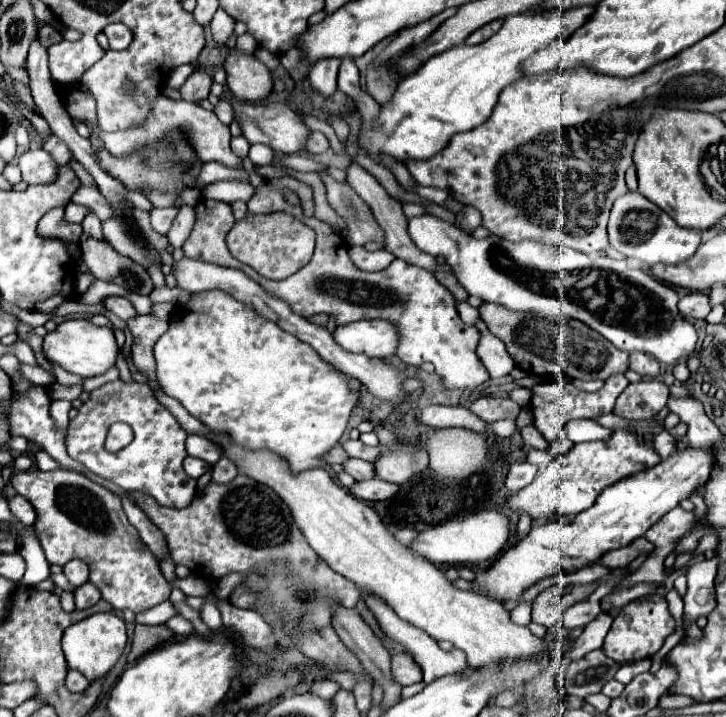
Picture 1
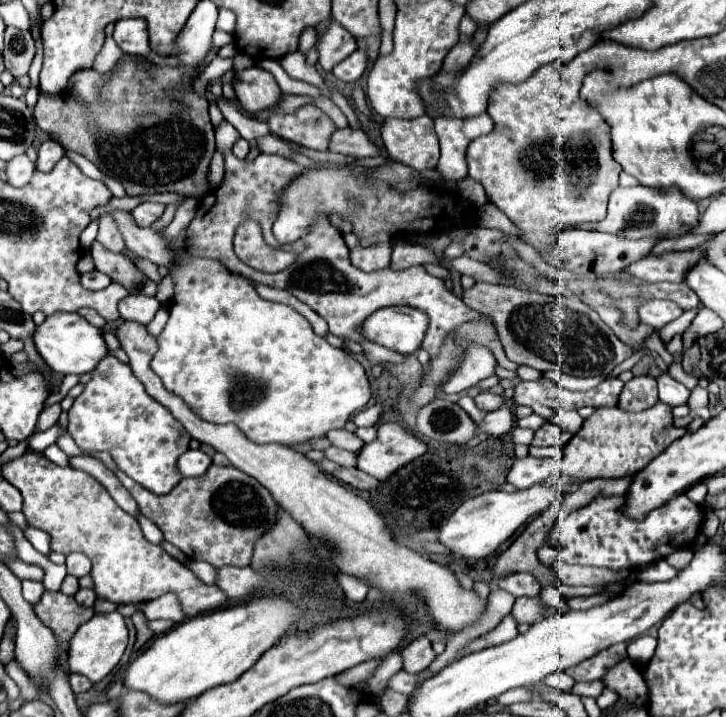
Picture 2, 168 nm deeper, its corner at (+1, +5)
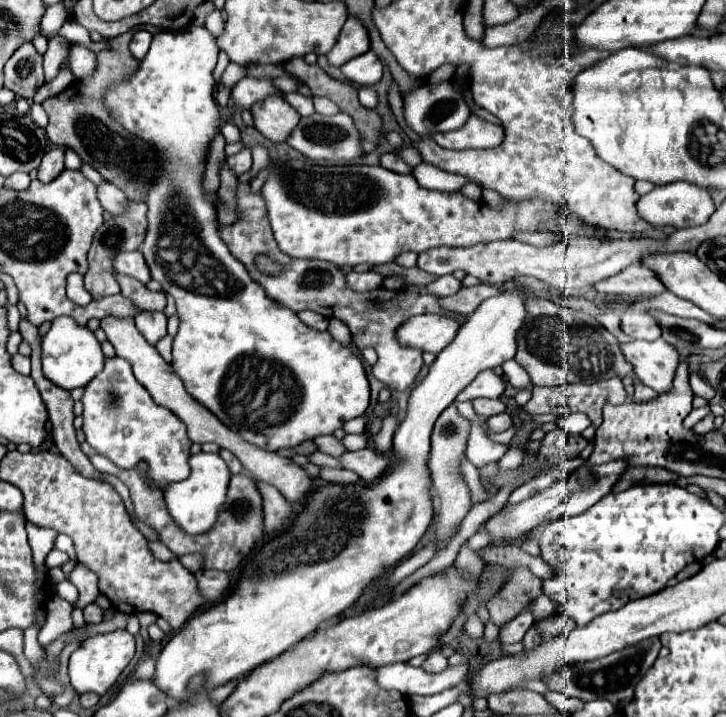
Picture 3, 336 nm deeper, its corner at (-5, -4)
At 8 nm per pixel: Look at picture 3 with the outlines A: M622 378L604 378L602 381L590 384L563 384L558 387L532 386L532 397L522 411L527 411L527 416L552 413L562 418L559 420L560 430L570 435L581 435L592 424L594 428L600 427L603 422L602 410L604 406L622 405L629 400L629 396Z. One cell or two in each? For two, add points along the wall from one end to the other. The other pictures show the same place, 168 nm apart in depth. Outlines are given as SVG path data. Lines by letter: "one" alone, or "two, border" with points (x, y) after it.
A: two, border (561, 416), (570, 412), (580, 411), (592, 423)

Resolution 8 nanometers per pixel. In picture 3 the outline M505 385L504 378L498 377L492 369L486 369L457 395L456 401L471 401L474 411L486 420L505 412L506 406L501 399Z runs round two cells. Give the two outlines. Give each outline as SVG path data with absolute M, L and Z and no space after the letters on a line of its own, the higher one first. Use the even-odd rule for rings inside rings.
M492 369L482 371L457 395L456 401L472 401L475 398L499 399L506 388L504 378L498 377Z
M475 398L471 403L473 403L474 411L476 411L478 415L481 415L481 417L484 417L485 420L493 417L494 415L504 413L506 409L505 403L501 398Z

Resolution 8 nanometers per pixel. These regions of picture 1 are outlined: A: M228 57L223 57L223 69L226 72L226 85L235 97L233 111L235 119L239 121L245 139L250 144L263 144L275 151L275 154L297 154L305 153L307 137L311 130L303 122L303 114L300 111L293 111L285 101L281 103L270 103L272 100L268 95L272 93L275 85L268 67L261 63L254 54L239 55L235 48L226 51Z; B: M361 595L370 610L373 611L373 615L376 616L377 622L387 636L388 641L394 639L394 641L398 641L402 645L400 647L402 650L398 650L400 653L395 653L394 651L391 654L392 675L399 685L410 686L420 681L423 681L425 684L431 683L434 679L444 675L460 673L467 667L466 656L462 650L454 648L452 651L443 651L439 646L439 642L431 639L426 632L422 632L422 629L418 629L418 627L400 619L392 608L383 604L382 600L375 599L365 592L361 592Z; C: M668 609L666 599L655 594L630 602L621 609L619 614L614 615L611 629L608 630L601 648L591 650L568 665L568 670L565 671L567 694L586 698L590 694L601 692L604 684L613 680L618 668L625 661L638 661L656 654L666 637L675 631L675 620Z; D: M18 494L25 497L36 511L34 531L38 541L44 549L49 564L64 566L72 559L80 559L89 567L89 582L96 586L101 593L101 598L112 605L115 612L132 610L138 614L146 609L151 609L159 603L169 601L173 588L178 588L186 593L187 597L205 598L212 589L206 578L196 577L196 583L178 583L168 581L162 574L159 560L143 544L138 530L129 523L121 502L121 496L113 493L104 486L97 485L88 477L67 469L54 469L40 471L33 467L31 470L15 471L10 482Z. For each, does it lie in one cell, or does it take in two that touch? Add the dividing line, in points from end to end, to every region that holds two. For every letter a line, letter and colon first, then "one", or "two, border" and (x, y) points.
A: two, border (235, 100), (252, 101), (268, 100)
B: two, border (401, 650), (407, 652), (419, 666), (423, 680)
C: two, border (600, 648), (610, 656), (621, 665)
D: one

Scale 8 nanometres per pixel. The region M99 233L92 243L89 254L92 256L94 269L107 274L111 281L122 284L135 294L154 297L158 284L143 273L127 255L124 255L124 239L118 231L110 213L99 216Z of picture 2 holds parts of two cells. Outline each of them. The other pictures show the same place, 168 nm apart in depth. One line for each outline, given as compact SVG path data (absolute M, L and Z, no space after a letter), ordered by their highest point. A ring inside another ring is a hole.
M110 213L99 216L98 227L99 233L97 233L96 240L109 251L124 253L124 239L122 239L121 231L118 231L117 223L114 223L114 218L110 216Z
M95 240L89 250L94 269L107 274L111 281L122 284L128 291L135 294L154 297L158 284L143 273L124 253L109 251L101 242Z

